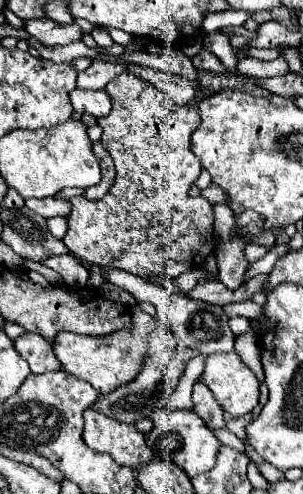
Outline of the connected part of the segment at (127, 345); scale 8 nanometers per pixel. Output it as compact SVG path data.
M138 306L132 310L132 322L132 330L122 330L114 336L80 336L74 332L60 332L52 342L52 350L68 374L88 382L100 394L106 394L108 390L134 380L148 354L148 334L160 326Z

